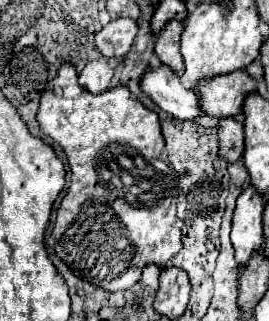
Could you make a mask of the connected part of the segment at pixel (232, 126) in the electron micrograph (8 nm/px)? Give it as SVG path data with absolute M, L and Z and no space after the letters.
M224 118L218 124L220 138L220 158L226 162L236 162L244 152L244 124L238 118Z

